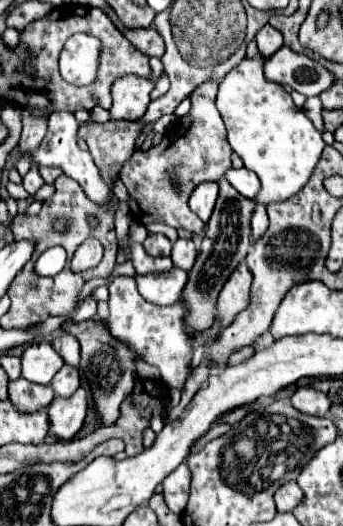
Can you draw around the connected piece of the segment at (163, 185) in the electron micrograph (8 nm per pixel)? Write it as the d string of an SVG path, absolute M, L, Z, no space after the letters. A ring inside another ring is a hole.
M202 82L190 94L190 112L178 118L172 128L164 132L162 144L152 146L150 150L134 150L132 158L122 166L120 180L130 192L130 210L138 222L164 222L174 228L190 230L192 234L198 234L206 228L206 222L192 214L186 202L200 182L220 180L222 174L232 166L232 148L226 142L226 126L214 104L216 92L218 82Z

